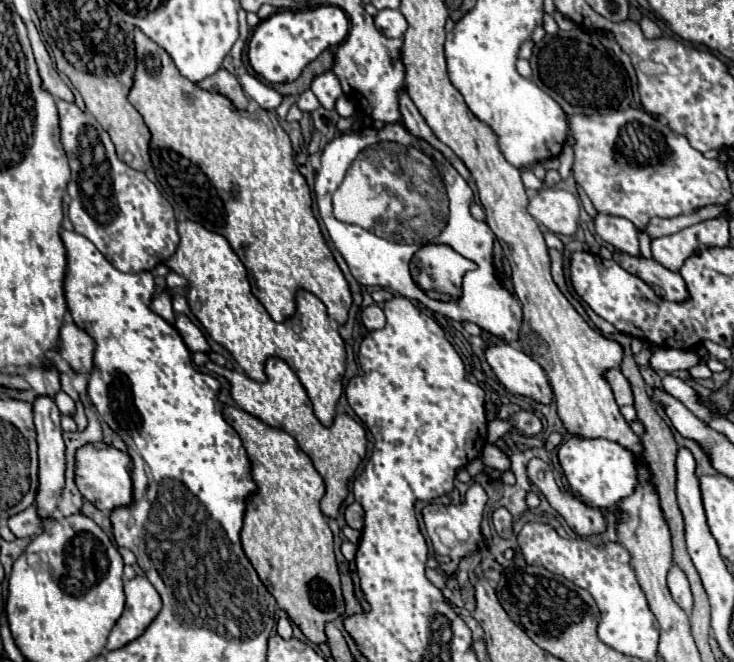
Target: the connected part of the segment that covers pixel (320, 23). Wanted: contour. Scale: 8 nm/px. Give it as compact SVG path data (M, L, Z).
M318 6L314 10L282 10L262 20L248 42L248 62L256 74L268 82L292 82L302 68L328 46L340 44L348 34L348 18L336 6Z

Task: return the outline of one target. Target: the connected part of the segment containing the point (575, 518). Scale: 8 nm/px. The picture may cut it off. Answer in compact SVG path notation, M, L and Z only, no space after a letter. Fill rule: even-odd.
M532 458L528 462L528 478L530 482L546 496L546 500L550 502L550 506L562 514L562 518L568 522L568 526L582 538L588 536L596 536L606 532L606 520L602 516L602 512L598 510L588 510L578 498L574 498L572 494L564 494L560 492L560 488L556 486L554 478L552 478L552 468L548 466L548 462L540 460L540 458ZM538 470L546 470L544 480L536 478Z

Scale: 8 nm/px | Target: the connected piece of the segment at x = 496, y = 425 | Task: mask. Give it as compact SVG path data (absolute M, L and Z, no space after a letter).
M492 420L488 423L487 427L487 441L489 443L495 443L496 440L503 437L508 430L510 430L512 424L508 422L502 422L502 420Z

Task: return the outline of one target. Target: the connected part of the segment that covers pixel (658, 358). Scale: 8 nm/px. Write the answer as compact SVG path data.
M652 348L650 354L650 366L654 370L674 372L674 370L690 370L692 366L706 364L704 358L700 358L696 352L682 352L672 348Z

